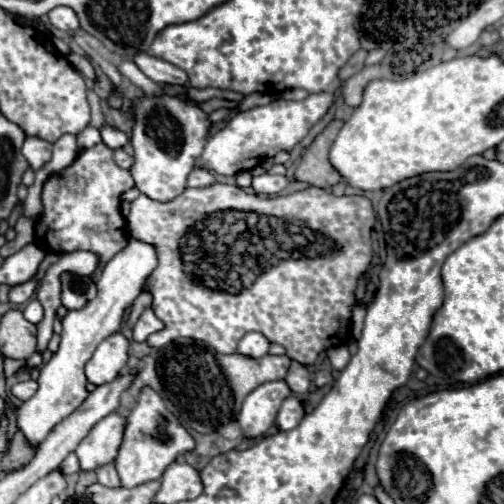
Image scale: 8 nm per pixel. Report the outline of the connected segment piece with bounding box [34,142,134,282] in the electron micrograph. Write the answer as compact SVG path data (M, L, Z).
M104 142L84 148L78 152L74 162L60 172L54 172L42 190L42 214L36 220L36 244L54 254L68 254L76 250L86 250L96 254L98 268L90 276L92 282L98 282L104 264L116 256L128 244L126 220L120 212L122 194L134 188L134 178L130 170L120 168L114 162L114 150Z

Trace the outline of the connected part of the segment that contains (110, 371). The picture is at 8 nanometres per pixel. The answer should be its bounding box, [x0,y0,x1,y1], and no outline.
[86,332,130,386]

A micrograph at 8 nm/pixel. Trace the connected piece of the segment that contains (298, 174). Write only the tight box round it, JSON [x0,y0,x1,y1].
[294,120,342,188]

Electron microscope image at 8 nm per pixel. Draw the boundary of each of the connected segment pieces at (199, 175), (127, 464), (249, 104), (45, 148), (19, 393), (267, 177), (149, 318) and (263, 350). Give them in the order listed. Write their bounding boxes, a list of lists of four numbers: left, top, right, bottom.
[[188,166,216,188],[116,388,194,488],[238,94,272,110],[22,136,52,170],[12,380,38,400],[252,174,288,194],[132,308,164,342],[238,332,270,358]]

